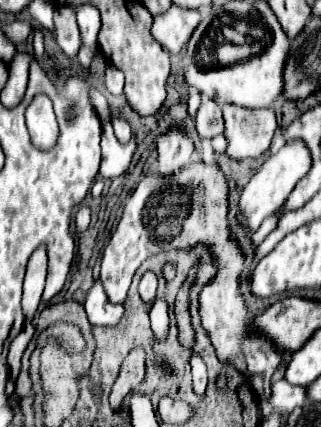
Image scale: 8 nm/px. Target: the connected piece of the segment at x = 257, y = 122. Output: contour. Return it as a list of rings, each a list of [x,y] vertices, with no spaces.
[[[224,104],[224,136],[228,138],[226,154],[230,158],[258,158],[262,156],[276,130],[276,116],[272,108],[252,110],[242,106]]]

